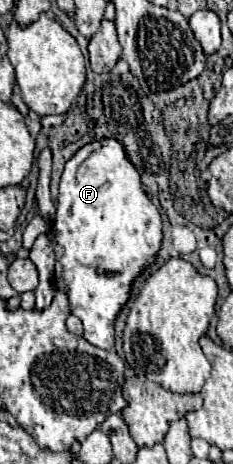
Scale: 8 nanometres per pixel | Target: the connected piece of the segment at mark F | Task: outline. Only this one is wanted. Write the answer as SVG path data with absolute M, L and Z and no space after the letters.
M99 139L83 145L67 163L59 183L57 215L51 225L55 251L55 285L63 289L71 303L71 313L83 323L83 337L101 349L113 349L113 323L119 309L129 299L131 281L155 259L161 247L159 209L145 195L137 167L127 159L127 151L117 139Z

